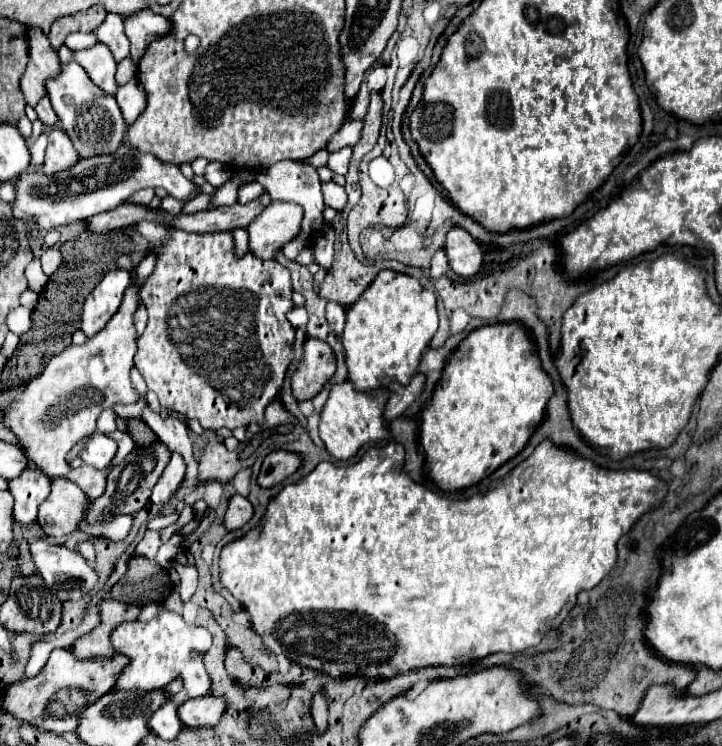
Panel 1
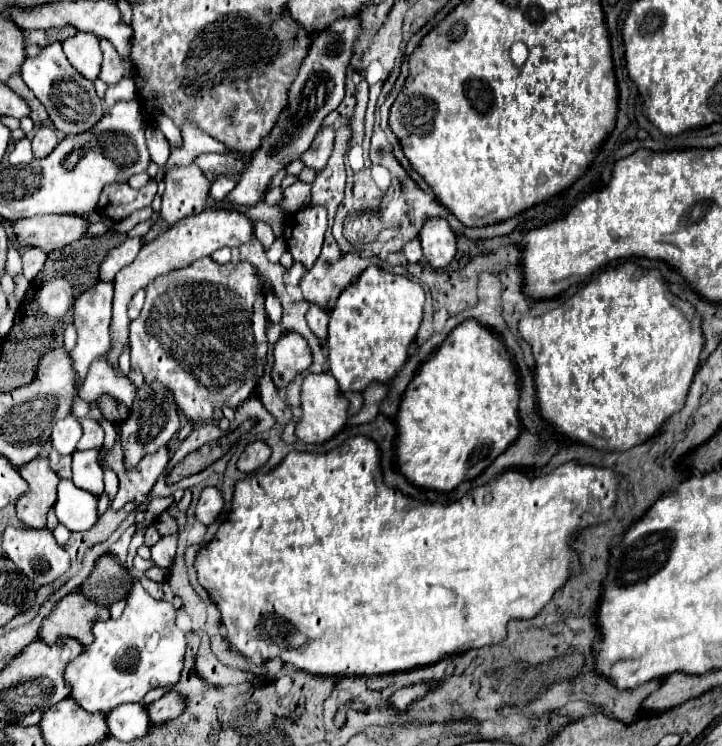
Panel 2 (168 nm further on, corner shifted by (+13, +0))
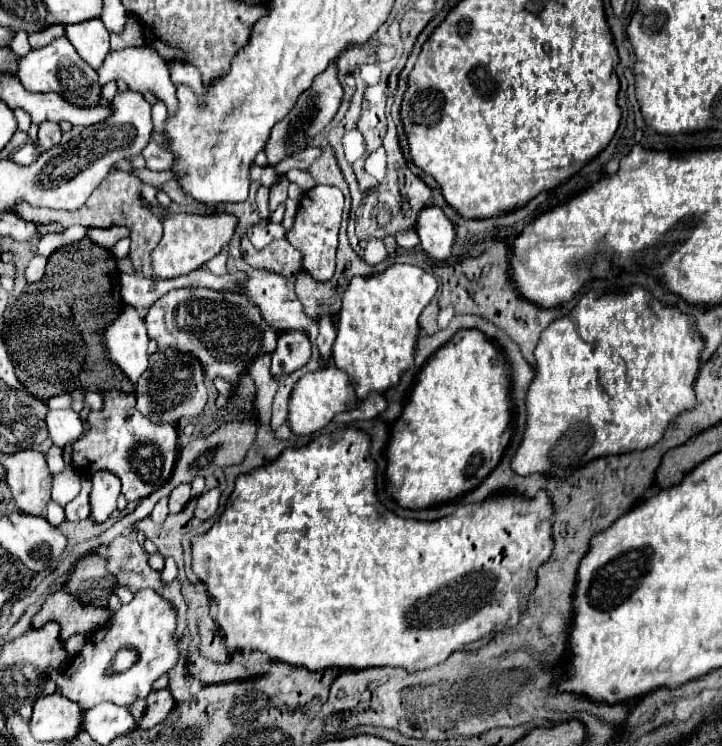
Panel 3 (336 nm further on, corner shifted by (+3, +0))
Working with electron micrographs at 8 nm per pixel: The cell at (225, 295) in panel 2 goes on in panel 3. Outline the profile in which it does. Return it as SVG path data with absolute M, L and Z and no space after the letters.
M210 288L170 290L156 300L146 314L148 336L158 342L158 350L168 348L168 344L186 348L186 352L194 352L194 356L202 360L210 380L222 376L232 384L238 382L240 374L258 352L262 340L258 320L262 320L262 316L258 316L258 308L254 308L246 296L240 296L240 292L224 294Z

